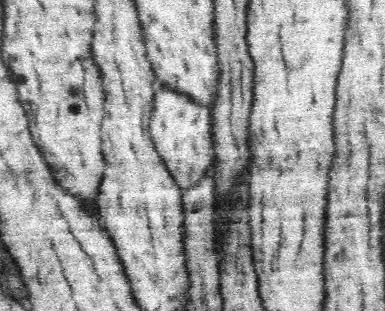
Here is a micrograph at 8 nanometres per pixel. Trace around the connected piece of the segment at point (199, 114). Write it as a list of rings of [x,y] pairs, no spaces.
[[[157,85],[153,94],[153,110],[149,131],[165,168],[182,192],[190,192],[209,178],[216,164],[214,137],[211,131],[211,111],[202,108],[177,92]]]

